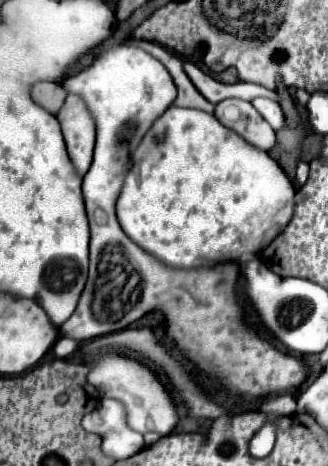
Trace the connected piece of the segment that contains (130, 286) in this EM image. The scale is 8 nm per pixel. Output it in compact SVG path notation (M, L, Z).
M110 44L100 50L100 54L94 58L92 64L80 66L70 76L64 78L60 84L66 94L76 94L84 100L86 108L90 110L94 122L96 122L96 148L94 148L94 162L90 170L84 176L82 192L86 202L86 212L90 220L90 276L86 282L86 288L82 292L82 298L78 302L76 312L60 326L60 332L68 338L74 338L78 342L86 342L116 330L126 328L128 324L136 322L144 314L152 310L162 310L168 320L168 336L176 342L176 346L186 354L188 360L196 362L200 370L208 374L216 374L220 382L232 392L242 394L244 398L258 398L268 396L274 392L288 392L296 390L304 378L306 378L306 366L288 354L278 352L268 340L260 338L252 330L248 330L242 322L242 310L236 302L236 280L238 280L238 264L226 262L212 268L196 268L196 270L178 270L168 268L166 264L160 264L154 256L144 252L140 246L136 246L120 228L114 212L116 198L120 194L124 174L130 168L130 152L140 144L144 132L154 124L154 120L174 102L176 98L176 84L170 76L170 72L156 60L152 54L144 52L138 46L130 44Z

